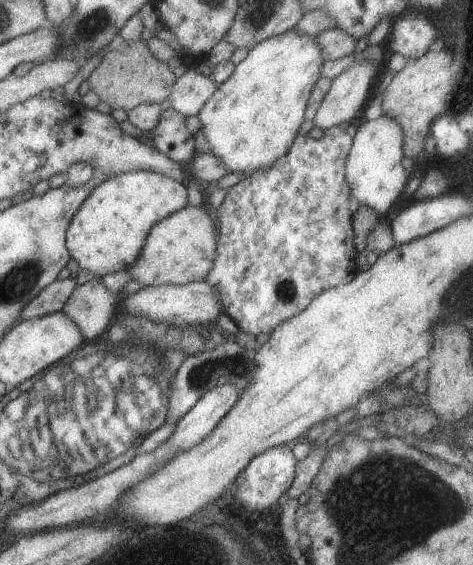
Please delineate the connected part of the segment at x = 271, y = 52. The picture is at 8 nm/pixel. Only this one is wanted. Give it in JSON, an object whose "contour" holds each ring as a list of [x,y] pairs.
{"contour":[[[287,29],[281,35],[269,37],[257,43],[249,50],[247,57],[234,66],[233,72],[226,81],[217,85],[213,93],[197,115],[201,123],[201,132],[207,141],[211,155],[215,155],[221,165],[227,167],[227,173],[255,173],[255,169],[267,169],[275,165],[275,161],[285,155],[291,143],[297,137],[297,130],[304,121],[304,113],[313,85],[320,79],[323,61],[321,49],[315,43],[315,36],[297,33],[295,29]]]}

